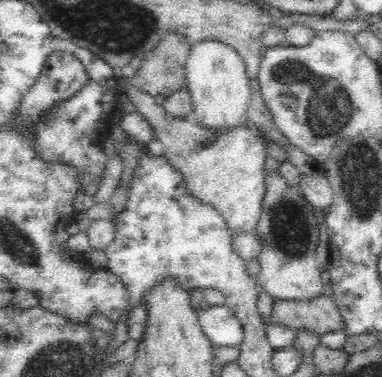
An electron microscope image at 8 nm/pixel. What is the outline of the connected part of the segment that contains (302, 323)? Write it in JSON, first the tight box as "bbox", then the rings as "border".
{"bbox":[270,294,344,336],"border":[[[322,294],[310,300],[280,300],[272,302],[270,321],[288,326],[293,330],[306,328],[316,330],[318,336],[331,330],[344,329],[340,311],[330,296]]]}

